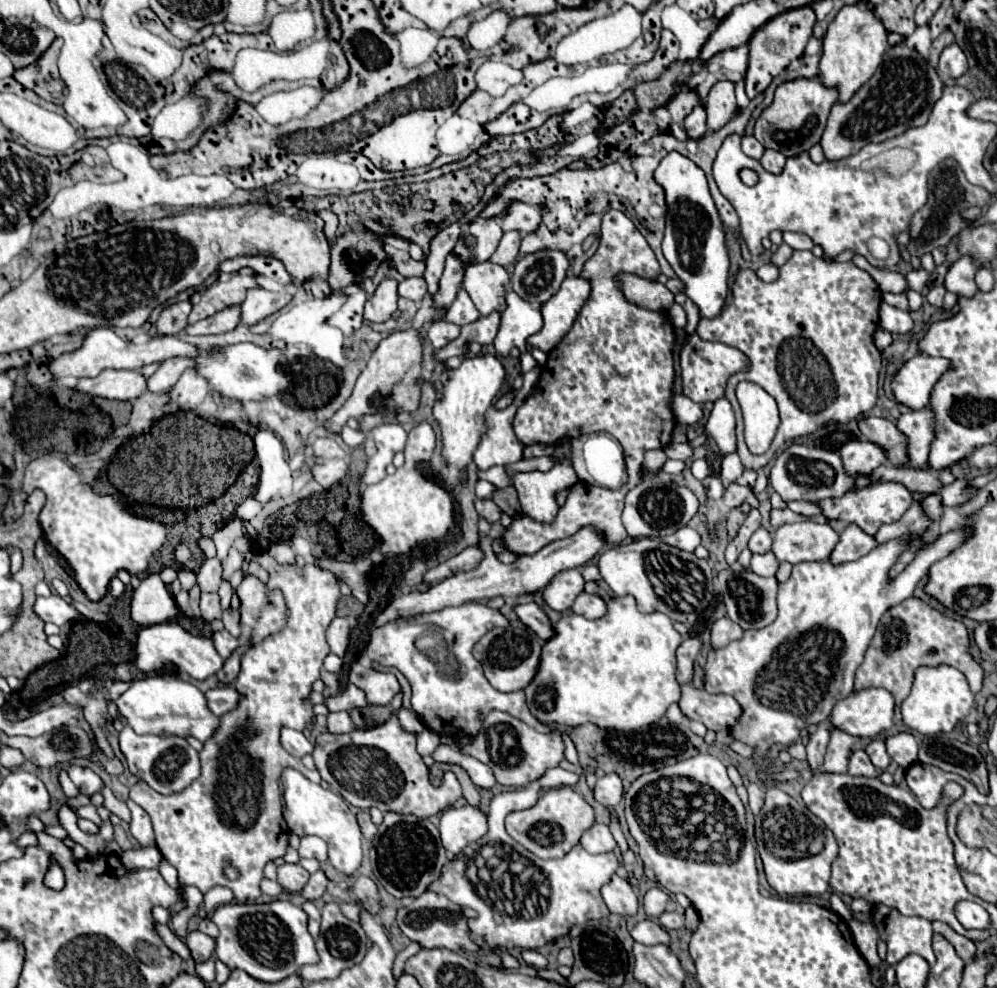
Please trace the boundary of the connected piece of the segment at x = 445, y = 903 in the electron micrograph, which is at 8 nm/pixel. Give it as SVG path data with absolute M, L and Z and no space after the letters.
M427 890L419 898L411 900L403 908L399 908L399 912L397 912L397 926L401 928L401 932L409 940L419 942L421 948L427 948L427 950L447 948L447 950L453 950L453 952L467 952L467 950L469 952L479 952L479 946L471 940L469 926L467 926L467 920L473 914L475 914L473 910L449 902L449 898L445 898L443 894Z

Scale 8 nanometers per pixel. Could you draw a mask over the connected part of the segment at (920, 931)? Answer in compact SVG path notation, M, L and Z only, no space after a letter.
M889 908L889 916L883 922L881 938L887 944L887 962L895 966L907 954L919 954L929 964L935 962L935 954L931 950L931 922L925 918L909 918Z

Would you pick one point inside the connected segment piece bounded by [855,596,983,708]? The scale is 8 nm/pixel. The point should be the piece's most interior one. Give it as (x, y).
(911, 634)

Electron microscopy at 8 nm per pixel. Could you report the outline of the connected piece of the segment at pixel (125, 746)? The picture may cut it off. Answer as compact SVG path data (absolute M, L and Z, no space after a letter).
M125 726L119 732L119 744L121 744L121 752L127 760L131 774L147 782L159 794L177 794L185 790L185 786L189 786L193 780L197 780L201 774L199 752L185 738L179 738L179 736L163 738L155 734L137 734L131 726Z

